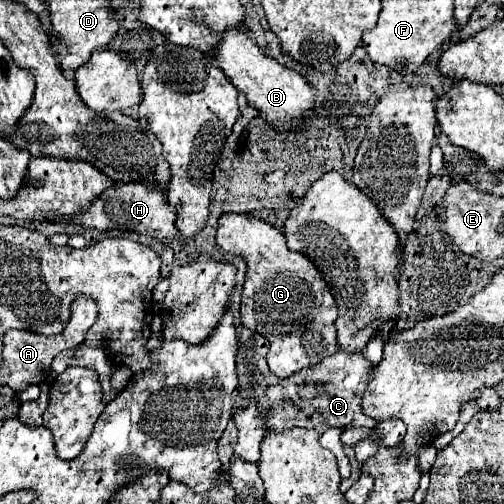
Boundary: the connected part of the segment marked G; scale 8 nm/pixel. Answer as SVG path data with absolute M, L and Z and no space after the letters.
M223 213L219 219L219 229L217 229L217 245L225 253L237 253L247 261L247 277L245 277L245 287L243 287L243 297L241 297L241 325L269 339L271 349L267 353L267 363L269 367L273 367L273 371L277 371L277 375L285 377L287 369L291 369L293 373L293 371L299 371L301 367L313 367L321 359L337 353L335 299L327 283L321 279L319 271L315 269L315 265L305 255L291 251L287 247L285 237L273 225L247 217L247 215Z

